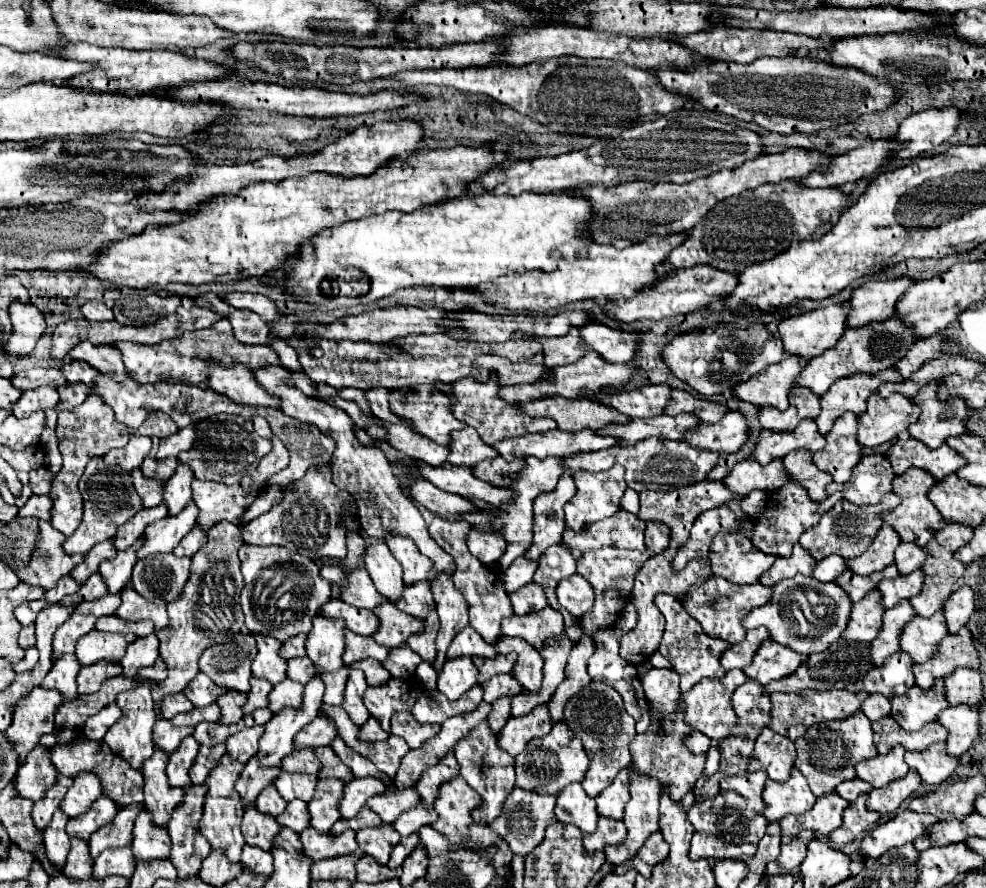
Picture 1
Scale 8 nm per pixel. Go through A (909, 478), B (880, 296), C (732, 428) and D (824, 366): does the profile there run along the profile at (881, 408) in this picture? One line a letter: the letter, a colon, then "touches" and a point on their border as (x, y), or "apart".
A: apart
B: apart
C: apart
D: apart

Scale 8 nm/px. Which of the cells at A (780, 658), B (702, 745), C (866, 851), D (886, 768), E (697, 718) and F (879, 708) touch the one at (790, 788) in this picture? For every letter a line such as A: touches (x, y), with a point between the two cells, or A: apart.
A: apart
B: apart
C: apart
D: apart
E: apart
F: apart

